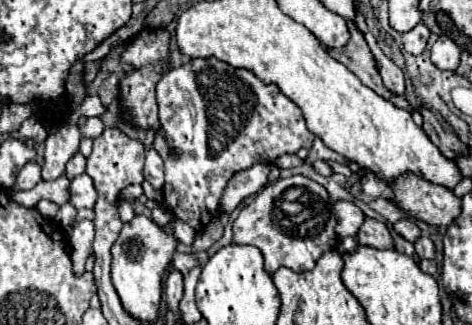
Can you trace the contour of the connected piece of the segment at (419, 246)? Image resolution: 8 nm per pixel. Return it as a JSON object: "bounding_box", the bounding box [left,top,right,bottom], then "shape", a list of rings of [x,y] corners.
{"bounding_box":[414,237,434,259],"shape":[[[418,237],[414,247],[420,259],[434,259],[434,243],[430,241],[430,237]]]}

